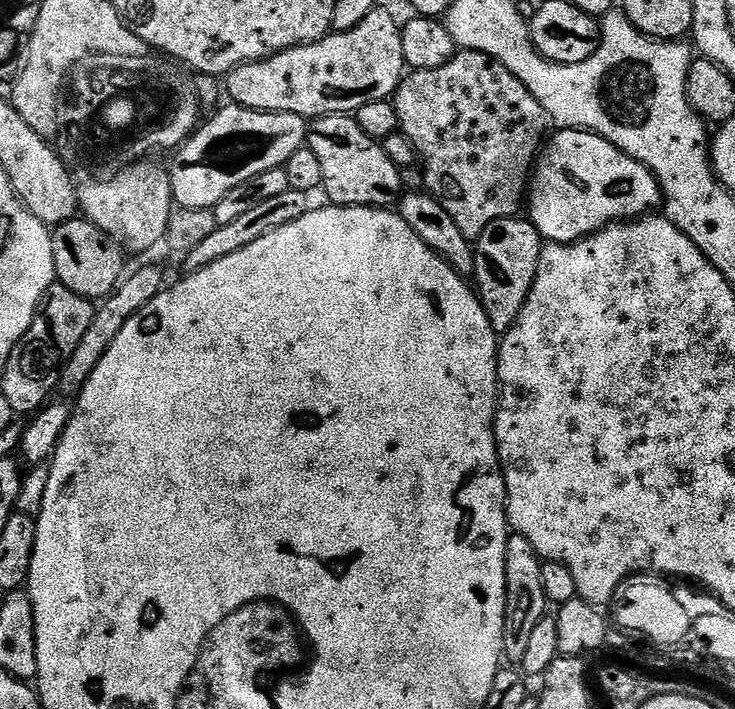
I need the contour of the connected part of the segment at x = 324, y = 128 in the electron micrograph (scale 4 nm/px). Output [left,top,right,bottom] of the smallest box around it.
[306,115,402,209]

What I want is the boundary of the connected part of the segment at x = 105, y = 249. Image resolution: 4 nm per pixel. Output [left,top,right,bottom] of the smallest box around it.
[52,218,125,302]

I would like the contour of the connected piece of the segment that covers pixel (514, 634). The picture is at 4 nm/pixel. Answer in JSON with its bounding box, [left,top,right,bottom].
[503,534,550,666]

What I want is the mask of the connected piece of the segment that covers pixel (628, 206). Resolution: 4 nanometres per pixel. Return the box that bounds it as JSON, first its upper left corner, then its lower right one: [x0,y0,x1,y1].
[526,128,662,244]

